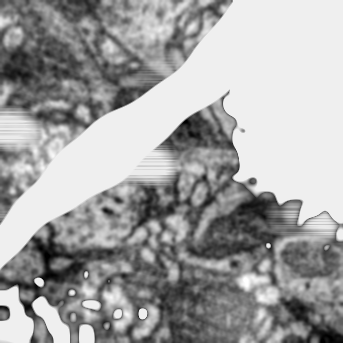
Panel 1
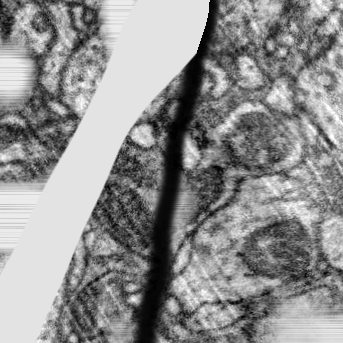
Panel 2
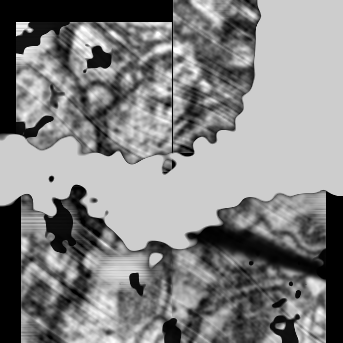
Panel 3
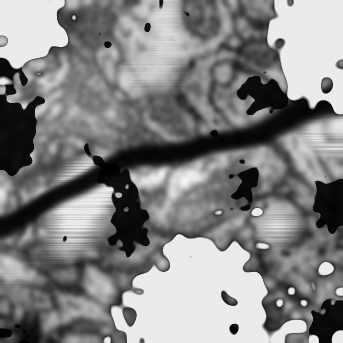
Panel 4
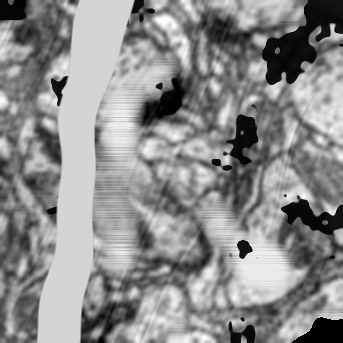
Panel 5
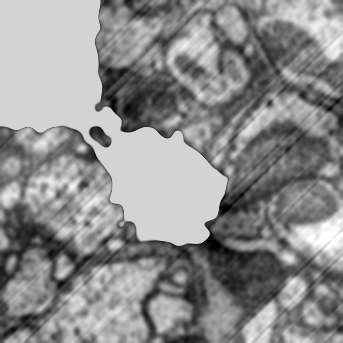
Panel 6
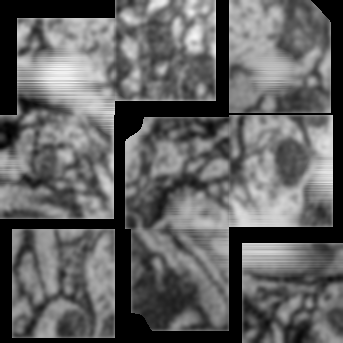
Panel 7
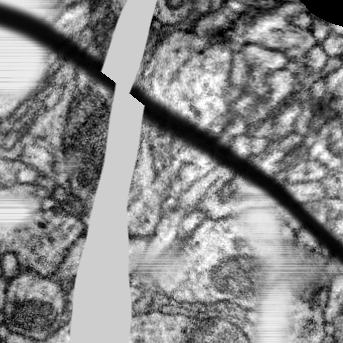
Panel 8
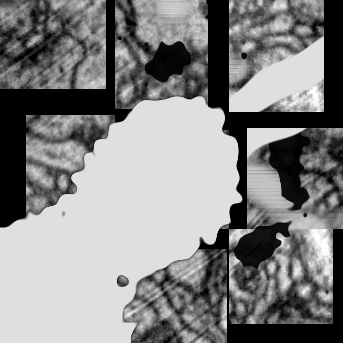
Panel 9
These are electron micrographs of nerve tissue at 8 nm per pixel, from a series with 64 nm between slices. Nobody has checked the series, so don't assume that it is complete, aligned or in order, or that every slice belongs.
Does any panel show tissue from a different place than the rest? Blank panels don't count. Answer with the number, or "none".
9

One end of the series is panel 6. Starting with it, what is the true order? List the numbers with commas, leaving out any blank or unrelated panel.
6, 3, 1, 4, 7, 8, 5, 2

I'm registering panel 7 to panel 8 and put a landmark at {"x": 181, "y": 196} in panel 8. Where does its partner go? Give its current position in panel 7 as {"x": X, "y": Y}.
{"x": 93, "y": 183}

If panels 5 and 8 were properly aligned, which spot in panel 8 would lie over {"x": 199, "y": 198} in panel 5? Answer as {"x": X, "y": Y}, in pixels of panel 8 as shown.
{"x": 178, "y": 165}

